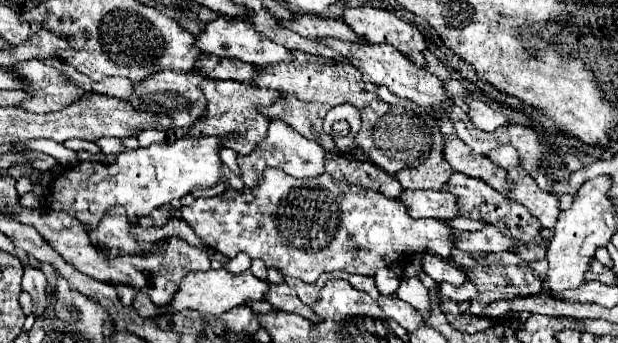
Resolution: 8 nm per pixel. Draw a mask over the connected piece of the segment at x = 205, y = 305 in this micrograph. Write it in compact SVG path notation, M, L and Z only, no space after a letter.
M219 268L219 270L207 270L207 272L195 272L195 274L187 274L187 278L183 278L181 286L179 286L179 292L175 294L173 302L165 308L159 308L155 306L145 294L139 294L135 296L135 302L133 302L133 308L143 316L143 318L155 318L163 312L181 312L185 308L189 310L197 310L201 314L213 314L213 316L219 316L239 304L247 304L249 300L263 300L265 294L267 294L267 286L269 286L269 280L261 280L257 276L253 276L251 270L245 270L241 274L231 274L227 272L225 268Z

